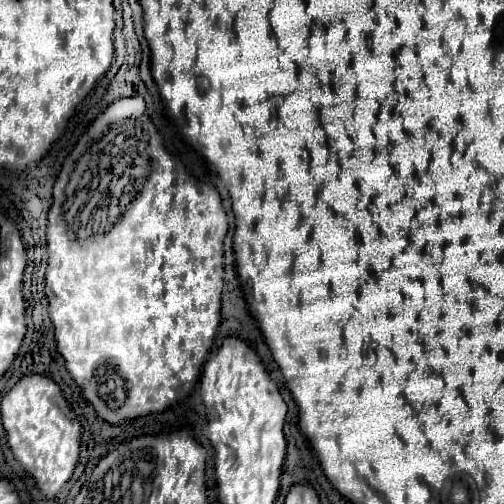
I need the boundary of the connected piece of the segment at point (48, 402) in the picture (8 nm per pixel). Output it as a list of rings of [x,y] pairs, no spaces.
[[[27,374],[1,400],[3,428],[17,462],[35,478],[39,490],[53,498],[71,478],[81,446],[81,424],[51,376]]]

